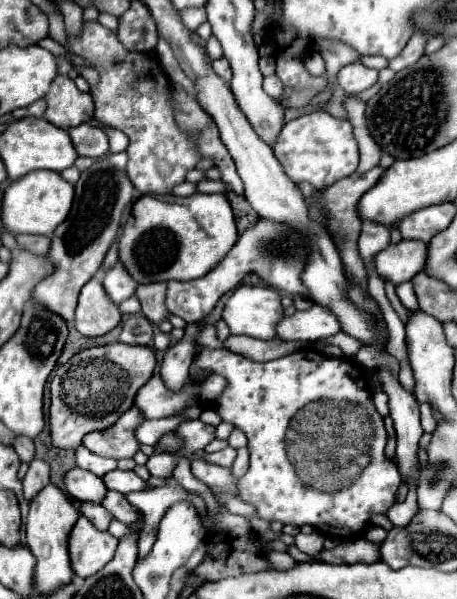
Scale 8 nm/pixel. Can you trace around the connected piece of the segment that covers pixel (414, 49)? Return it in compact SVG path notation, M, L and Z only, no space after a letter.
M415 32L415 34L411 36L411 40L407 42L407 46L403 48L403 52L401 52L395 60L389 62L389 68L391 68L393 72L399 72L399 70L403 70L403 68L407 68L407 66L413 66L413 64L423 56L425 42L427 42L427 34Z

